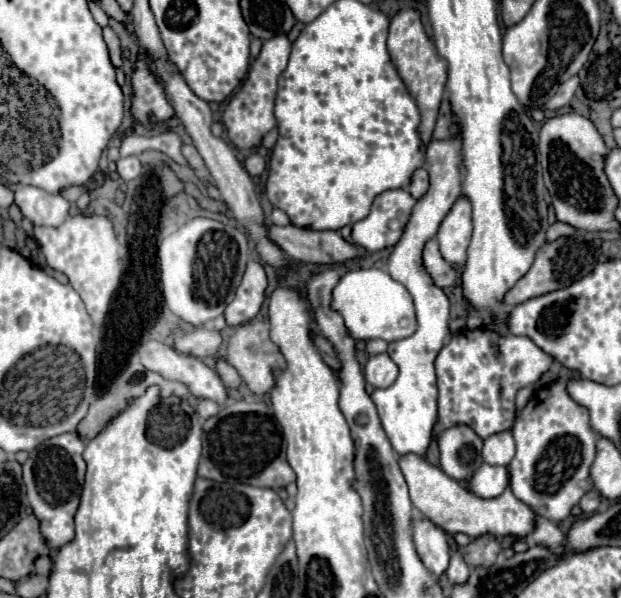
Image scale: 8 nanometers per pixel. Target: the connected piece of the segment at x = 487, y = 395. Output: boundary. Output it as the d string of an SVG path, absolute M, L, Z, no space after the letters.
M486 328L454 334L436 358L440 396L434 434L442 434L452 424L468 424L480 438L510 430L514 424L516 392L538 382L550 370L552 362L552 356L524 336L498 336Z

